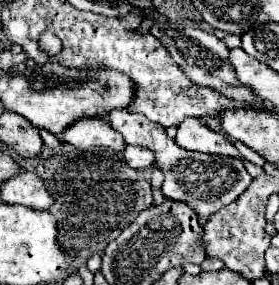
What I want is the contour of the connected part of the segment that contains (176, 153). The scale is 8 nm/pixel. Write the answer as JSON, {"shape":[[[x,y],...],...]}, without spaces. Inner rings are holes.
{"shape":[[[116,109],[108,115],[110,125],[120,131],[130,145],[146,147],[154,153],[154,165],[164,173],[164,185],[162,195],[170,201],[182,201],[190,205],[200,221],[208,221],[210,215],[218,213],[222,207],[230,205],[240,193],[246,191],[248,183],[252,183],[252,177],[244,169],[244,165],[238,159],[222,157],[222,155],[204,155],[204,153],[192,153],[176,145],[174,139],[166,135],[166,131],[146,119],[144,115],[130,113],[126,109]]]}

